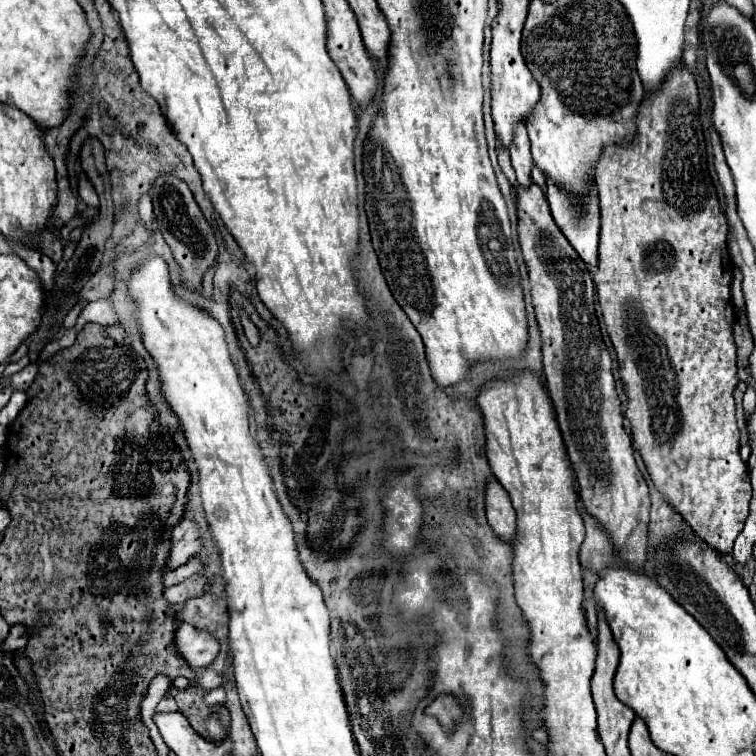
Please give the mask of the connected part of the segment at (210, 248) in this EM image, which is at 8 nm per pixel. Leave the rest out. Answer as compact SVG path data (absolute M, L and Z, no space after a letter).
M161 173L155 179L149 195L153 199L155 221L157 221L159 229L163 231L163 237L173 251L173 257L183 267L183 281L191 289L197 289L201 285L203 273L215 263L215 257L217 257L217 243L215 243L213 229L209 227L199 205L195 203L191 189L187 187L185 181L179 181L179 177L175 177L171 173Z

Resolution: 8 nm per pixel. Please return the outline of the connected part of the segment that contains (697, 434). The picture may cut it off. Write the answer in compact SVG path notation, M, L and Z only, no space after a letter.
M683 63L675 67L659 93L649 95L637 115L637 135L631 145L615 145L603 151L599 165L595 167L595 183L599 193L601 205L601 239L599 239L599 271L593 277L597 285L597 297L603 311L603 321L607 325L607 333L611 337L613 349L617 353L619 363L619 377L623 381L623 389L627 393L627 411L625 419L631 423L633 445L641 453L645 467L653 479L653 485L659 489L663 499L683 517L683 521L691 527L691 531L705 541L711 549L719 553L731 553L735 537L741 533L743 523L749 515L749 499L751 499L751 485L747 479L747 465L739 455L739 429L735 417L735 399L733 389L737 385L737 353L733 343L733 323L737 321L735 307L731 303L729 287L733 279L733 263L727 251L727 219L719 207L717 191L713 187L711 175L707 171L707 151L705 151L705 137L699 123L699 95L697 83L693 73L689 73Z

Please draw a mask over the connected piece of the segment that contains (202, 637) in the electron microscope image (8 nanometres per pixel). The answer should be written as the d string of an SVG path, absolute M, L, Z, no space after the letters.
M181 623L177 625L177 631L175 631L175 651L185 659L185 663L191 669L197 671L209 665L217 657L219 643L207 631Z

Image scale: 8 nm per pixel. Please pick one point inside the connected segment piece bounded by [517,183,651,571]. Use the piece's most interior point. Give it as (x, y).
(577, 366)

